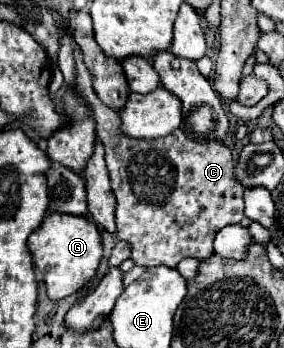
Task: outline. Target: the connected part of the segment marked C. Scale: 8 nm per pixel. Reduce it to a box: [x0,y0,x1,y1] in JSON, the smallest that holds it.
[75,48,243,268]

